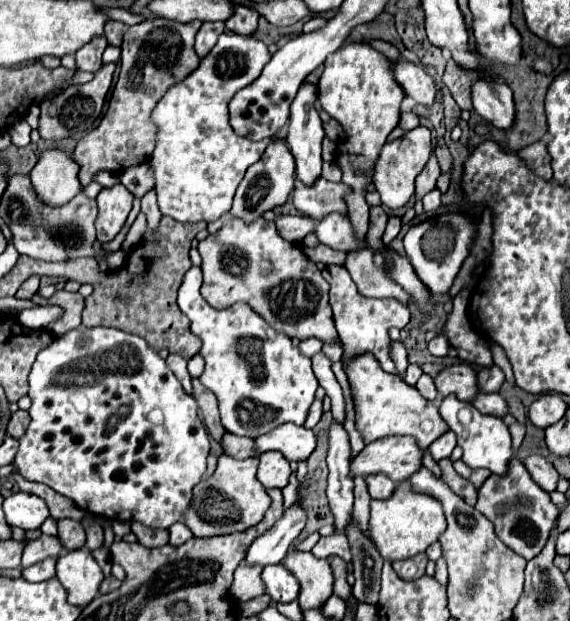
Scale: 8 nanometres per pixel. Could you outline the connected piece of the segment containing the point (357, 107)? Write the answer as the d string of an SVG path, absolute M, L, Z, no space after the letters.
M349 42L325 60L325 72L317 86L317 98L321 102L321 108L333 120L337 120L345 132L343 142L337 146L339 152L335 152L335 162L343 170L341 182L351 188L351 194L345 196L345 204L349 208L349 218L357 232L357 238L365 238L367 234L369 204L365 202L365 190L367 184L371 184L375 160L379 158L381 146L399 124L399 104L405 96L389 68L391 66L387 58L373 50L369 44Z

